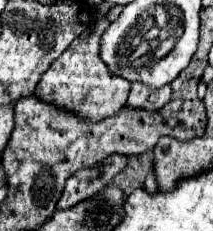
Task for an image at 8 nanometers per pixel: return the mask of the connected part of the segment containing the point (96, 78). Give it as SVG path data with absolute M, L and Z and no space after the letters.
M108 16L94 18L92 26L88 26L88 30L76 42L72 42L72 46L68 46L68 50L64 50L64 54L42 74L36 86L36 96L46 102L64 106L80 114L80 118L88 120L100 120L116 114L126 104L130 82L126 78L112 76L108 66L100 62L100 34L104 34L108 26Z

